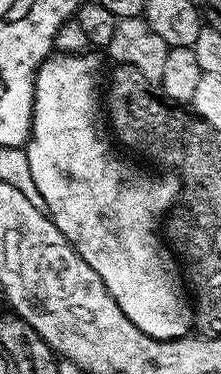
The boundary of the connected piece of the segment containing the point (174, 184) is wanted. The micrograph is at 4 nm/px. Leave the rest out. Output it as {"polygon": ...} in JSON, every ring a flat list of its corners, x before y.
{"polygon":[[90,50,51,54,34,75,34,113,30,138,24,145,32,179,36,181,36,190,40,190,40,198,44,198,50,221,68,238,80,258,100,274,108,294,116,298,128,322,132,322,136,330,144,330,148,338,175,340,189,336,196,324,196,312,184,287,179,265,160,235,164,217,179,199,179,181,175,177,146,180,140,169,133,168,110,149,112,136,100,103,100,84,98,88,102,60,93,54,98,55]]}

